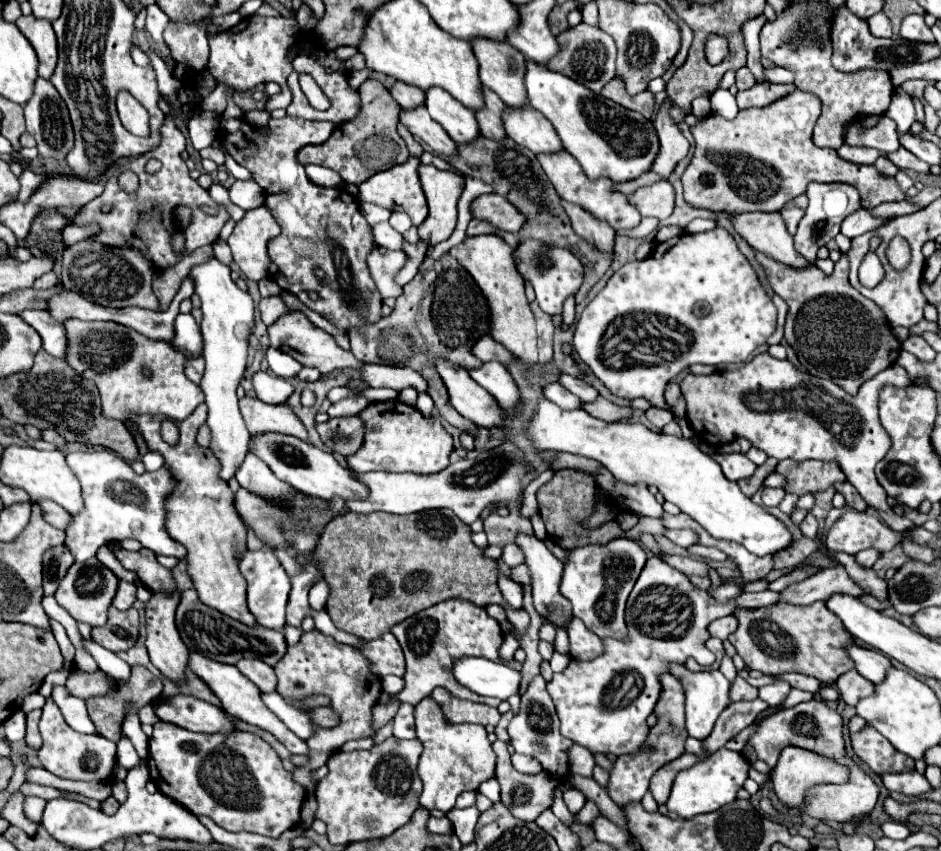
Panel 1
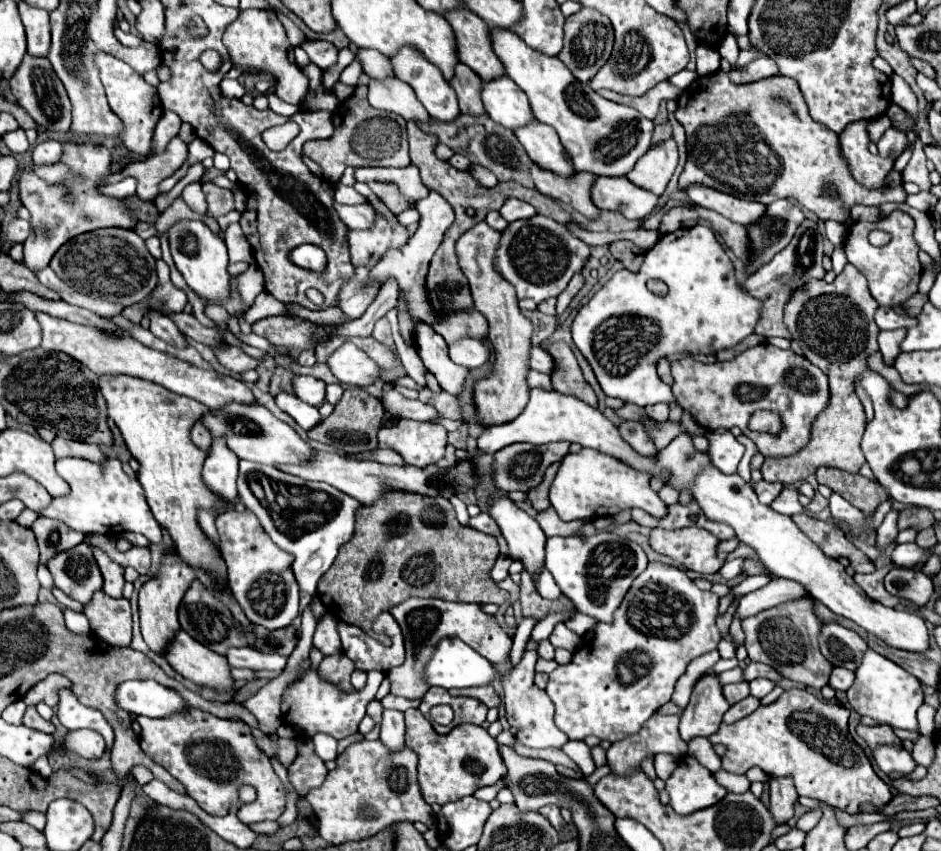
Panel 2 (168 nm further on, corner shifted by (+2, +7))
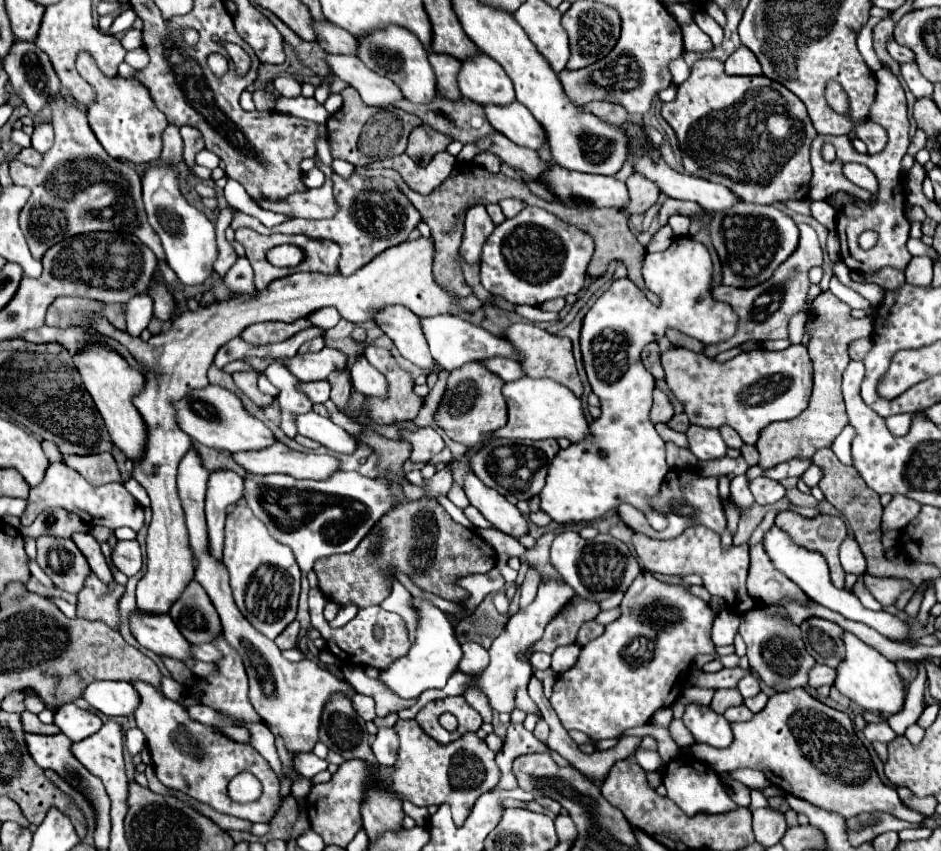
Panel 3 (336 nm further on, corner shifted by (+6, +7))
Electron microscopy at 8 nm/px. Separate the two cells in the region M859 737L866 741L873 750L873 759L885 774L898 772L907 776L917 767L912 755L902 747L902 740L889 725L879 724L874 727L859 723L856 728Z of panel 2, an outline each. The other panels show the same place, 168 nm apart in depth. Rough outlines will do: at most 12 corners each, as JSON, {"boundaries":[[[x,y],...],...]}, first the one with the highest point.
{"boundaries":[[[859,723],[859,737],[871,750],[881,744],[901,744],[889,725]],[[881,744],[873,759],[885,774],[917,767],[902,744]]]}

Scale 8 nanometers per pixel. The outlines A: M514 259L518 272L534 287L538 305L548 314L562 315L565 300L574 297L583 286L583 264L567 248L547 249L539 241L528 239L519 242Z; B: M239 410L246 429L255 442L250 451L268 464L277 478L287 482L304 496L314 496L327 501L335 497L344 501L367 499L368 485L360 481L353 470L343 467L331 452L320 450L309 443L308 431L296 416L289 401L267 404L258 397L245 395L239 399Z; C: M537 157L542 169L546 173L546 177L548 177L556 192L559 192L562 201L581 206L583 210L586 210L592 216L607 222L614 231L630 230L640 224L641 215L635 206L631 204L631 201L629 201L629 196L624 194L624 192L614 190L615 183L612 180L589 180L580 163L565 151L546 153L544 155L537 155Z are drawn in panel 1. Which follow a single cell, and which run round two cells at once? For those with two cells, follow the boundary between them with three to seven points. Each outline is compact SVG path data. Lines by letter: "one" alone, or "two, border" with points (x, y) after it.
A: one
B: two, border (251, 436), (276, 432), (293, 435), (308, 443)
C: one

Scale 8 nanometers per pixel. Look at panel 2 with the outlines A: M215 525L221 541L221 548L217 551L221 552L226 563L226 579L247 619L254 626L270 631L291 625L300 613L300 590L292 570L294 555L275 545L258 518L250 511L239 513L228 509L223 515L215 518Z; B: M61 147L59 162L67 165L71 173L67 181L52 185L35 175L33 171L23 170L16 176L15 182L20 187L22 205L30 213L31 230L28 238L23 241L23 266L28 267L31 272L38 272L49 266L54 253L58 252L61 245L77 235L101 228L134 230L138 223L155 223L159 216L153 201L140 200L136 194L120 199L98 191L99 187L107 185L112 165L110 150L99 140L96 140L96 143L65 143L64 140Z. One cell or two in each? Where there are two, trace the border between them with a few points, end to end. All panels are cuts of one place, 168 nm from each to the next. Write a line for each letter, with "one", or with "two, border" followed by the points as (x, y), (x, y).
A: one
B: one

